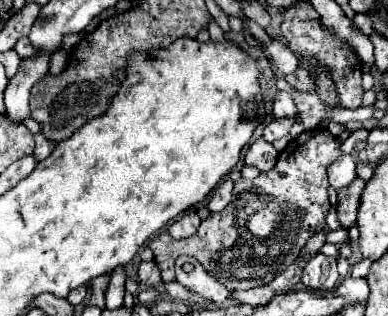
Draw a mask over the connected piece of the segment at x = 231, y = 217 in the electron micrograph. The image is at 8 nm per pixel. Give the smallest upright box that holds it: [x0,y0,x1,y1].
[149,129,341,291]

